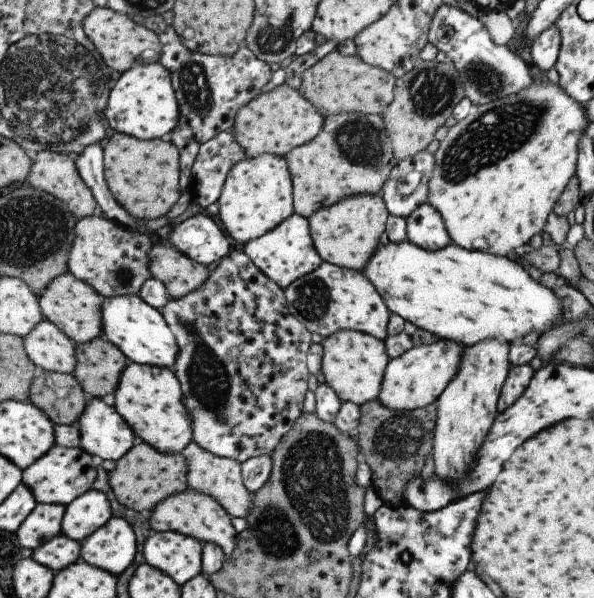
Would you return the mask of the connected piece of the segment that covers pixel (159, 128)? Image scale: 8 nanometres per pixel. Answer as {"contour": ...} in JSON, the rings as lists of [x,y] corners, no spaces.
{"contour":[[[157,61],[135,64],[121,72],[109,90],[102,116],[107,127],[113,131],[138,140],[167,138],[178,118],[177,102],[168,71]]]}

